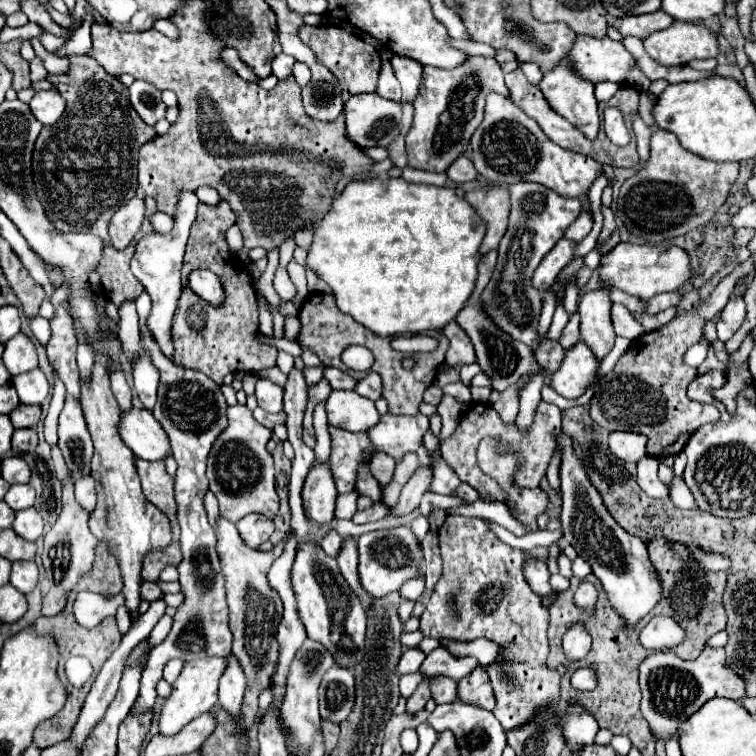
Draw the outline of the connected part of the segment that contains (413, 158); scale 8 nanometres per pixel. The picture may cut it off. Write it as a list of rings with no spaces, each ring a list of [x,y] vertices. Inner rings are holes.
[[[468,57],[464,65],[448,71],[430,65],[424,67],[420,95],[414,101],[414,123],[406,137],[408,165],[436,173],[446,171],[448,165],[468,149],[472,133],[484,119],[486,95],[492,91],[508,93],[500,65],[496,65],[492,57]]]

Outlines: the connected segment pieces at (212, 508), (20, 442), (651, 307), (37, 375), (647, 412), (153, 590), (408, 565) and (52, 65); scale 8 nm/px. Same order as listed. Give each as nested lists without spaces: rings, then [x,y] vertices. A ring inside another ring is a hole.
[[[206,489],[206,493],[204,493],[204,505],[206,505],[206,513],[208,513],[208,519],[210,519],[210,525],[216,527],[216,517],[220,513],[218,513],[218,501],[216,501],[216,497],[214,497],[214,493],[210,489]]]
[[[16,429],[14,437],[12,437],[12,453],[16,455],[24,455],[24,453],[32,453],[38,445],[38,435],[36,429]]]
[[[660,293],[660,295],[644,301],[644,307],[646,307],[644,311],[650,313],[650,315],[654,315],[654,313],[660,313],[660,311],[672,307],[672,305],[678,305],[680,301],[682,301],[680,293]]]
[[[40,369],[20,373],[12,379],[12,385],[18,389],[18,397],[26,405],[40,405],[48,395],[48,381]]]
[[[732,271],[716,285],[710,297],[702,301],[696,311],[682,313],[662,329],[636,337],[614,369],[596,385],[590,401],[590,417],[608,431],[634,431],[646,435],[646,455],[658,459],[678,455],[698,427],[716,423],[720,419],[720,411],[714,405],[690,401],[686,397],[686,387],[698,377],[698,369],[684,363],[684,353],[702,337],[706,321],[724,309],[738,279],[736,271]]]
[[[142,583],[142,589],[140,589],[140,599],[142,601],[154,601],[156,597],[162,597],[162,591],[156,583]]]
[[[392,527],[378,529],[372,533],[364,533],[358,539],[358,577],[362,589],[370,597],[382,597],[392,593],[404,585],[404,581],[416,577],[422,563],[422,549],[408,527]]]
[[[32,39],[32,45],[34,45],[36,55],[42,57],[44,67],[48,69],[48,73],[52,73],[52,75],[64,75],[64,73],[68,73],[68,69],[70,69],[70,61],[68,61],[66,57],[56,57],[54,53],[48,53],[48,51],[40,45],[38,39]]]

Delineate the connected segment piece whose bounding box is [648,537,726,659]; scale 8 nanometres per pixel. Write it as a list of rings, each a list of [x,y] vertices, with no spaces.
[[[656,537],[648,543],[650,561],[656,567],[662,583],[664,583],[664,599],[652,611],[654,615],[670,615],[686,629],[686,641],[678,645],[674,651],[680,659],[696,659],[704,649],[704,643],[710,635],[722,631],[726,627],[726,615],[722,607],[722,591],[726,585],[726,573],[708,573],[704,571],[684,549],[684,545],[676,545],[666,541],[664,537]]]

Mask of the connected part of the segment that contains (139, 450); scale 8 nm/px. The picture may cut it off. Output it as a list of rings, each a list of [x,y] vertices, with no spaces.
[[[130,409],[120,415],[118,433],[136,457],[162,461],[170,455],[170,439],[154,415],[146,409]]]

